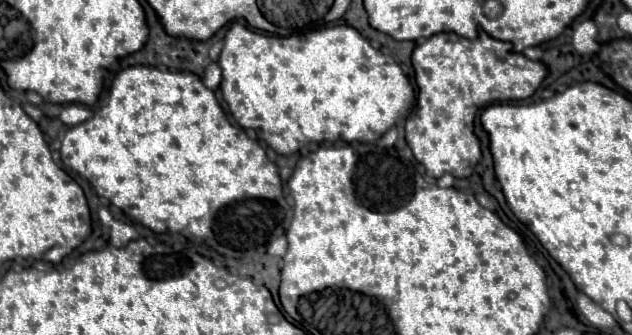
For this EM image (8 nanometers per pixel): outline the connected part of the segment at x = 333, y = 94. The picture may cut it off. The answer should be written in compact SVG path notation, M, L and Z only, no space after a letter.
M233 22L229 32L225 34L225 44L219 56L219 66L223 70L223 80L221 80L221 92L225 102L229 104L231 114L235 116L237 124L243 128L251 128L257 132L257 136L261 140L265 140L275 152L279 154L293 154L297 152L301 146L309 144L309 142L375 142L377 138L381 138L399 116L405 114L405 98L407 98L407 108L411 106L415 92L413 86L409 82L409 78L403 74L401 66L395 62L393 56L385 56L381 54L381 50L375 50L367 38L363 38L353 26L333 26L333 28L321 28L321 30L313 30L309 34L299 34L281 38L281 36L267 36L263 32L253 32L247 26L243 26L241 22Z

